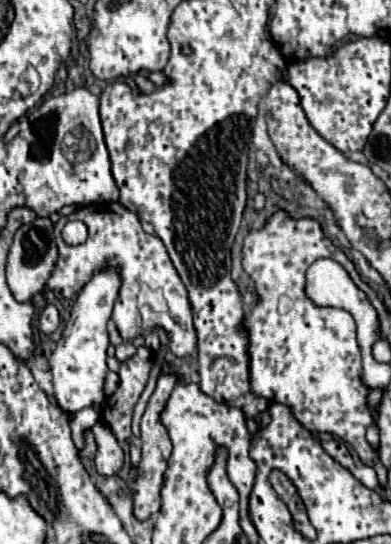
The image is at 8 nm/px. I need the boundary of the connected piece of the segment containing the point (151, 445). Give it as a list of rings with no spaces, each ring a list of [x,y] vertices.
[[[161,374],[159,380],[157,380],[157,388],[155,392],[151,394],[149,402],[147,402],[147,408],[145,408],[145,414],[141,418],[141,440],[143,440],[143,452],[141,452],[141,464],[139,464],[139,476],[137,476],[137,482],[131,486],[131,496],[133,496],[133,514],[139,518],[139,520],[145,520],[149,518],[151,514],[155,514],[159,508],[161,508],[161,484],[163,484],[163,474],[167,470],[167,460],[171,456],[171,440],[169,440],[169,434],[165,430],[165,426],[161,424],[161,412],[169,400],[169,394],[171,390],[175,388],[175,384],[179,382],[181,378],[177,374]]]

